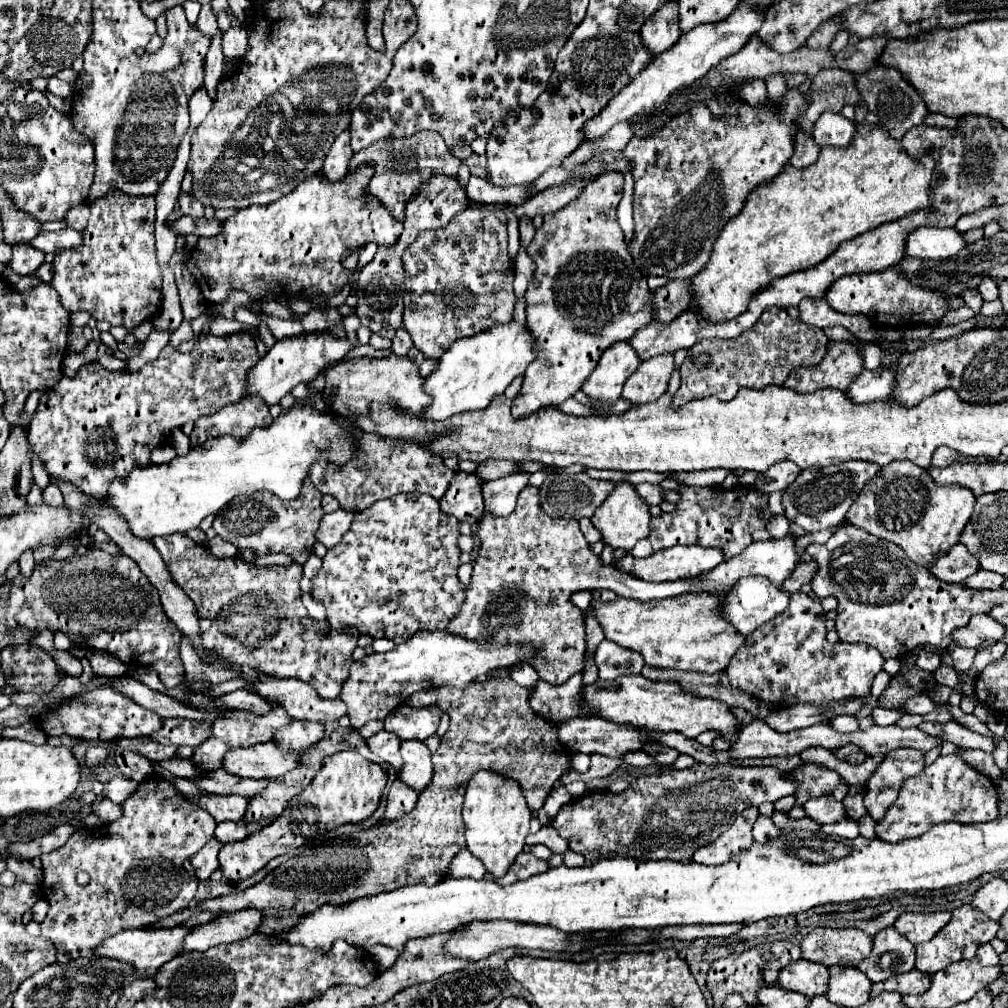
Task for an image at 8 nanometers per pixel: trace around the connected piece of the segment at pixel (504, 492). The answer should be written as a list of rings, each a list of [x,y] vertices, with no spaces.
[[[517,472],[509,474],[507,478],[499,478],[495,482],[485,482],[483,484],[483,500],[485,500],[485,512],[501,514],[507,516],[517,504],[519,492],[527,486],[529,474]]]

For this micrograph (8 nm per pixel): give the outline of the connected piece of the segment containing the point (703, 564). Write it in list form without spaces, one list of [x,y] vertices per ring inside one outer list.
[[[671,546],[667,550],[659,550],[653,552],[649,558],[635,558],[631,554],[623,556],[621,560],[613,562],[613,566],[617,570],[623,570],[631,576],[637,576],[641,580],[647,582],[669,582],[669,580],[679,580],[679,578],[693,578],[699,576],[701,572],[709,572],[713,570],[717,564],[723,562],[723,552],[715,550],[715,548],[701,548],[701,546]]]

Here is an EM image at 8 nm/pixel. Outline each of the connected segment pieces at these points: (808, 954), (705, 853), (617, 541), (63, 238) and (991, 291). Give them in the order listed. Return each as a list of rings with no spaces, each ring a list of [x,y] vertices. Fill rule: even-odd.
[[[815,928],[801,942],[803,958],[825,966],[857,966],[871,954],[871,936],[861,930]]]
[[[747,808],[743,814],[733,822],[729,830],[725,830],[715,842],[711,842],[705,848],[699,848],[693,854],[693,860],[699,864],[723,864],[731,860],[741,850],[747,850],[753,844],[751,828],[757,820],[759,812],[757,808]]]
[[[621,482],[609,494],[609,498],[595,510],[595,514],[591,516],[591,522],[601,532],[601,540],[603,540],[605,546],[611,546],[613,550],[627,550],[627,552],[631,552],[631,548],[639,540],[649,536],[651,514],[649,514],[649,506],[637,496],[635,486],[631,486],[627,482]]]
[[[63,228],[63,230],[57,230],[57,232],[39,232],[39,236],[35,236],[29,246],[41,250],[41,252],[61,252],[61,250],[67,250],[67,248],[73,248],[73,246],[79,246],[81,242],[81,232],[77,230],[71,230],[71,228]]]
[[[985,278],[985,280],[977,286],[977,290],[979,290],[979,294],[981,294],[981,298],[983,298],[985,302],[991,302],[991,300],[995,300],[995,298],[999,296],[997,284],[995,284],[991,278]]]

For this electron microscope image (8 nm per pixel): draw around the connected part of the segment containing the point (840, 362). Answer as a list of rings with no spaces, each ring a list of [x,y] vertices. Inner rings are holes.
[[[831,342],[827,354],[819,366],[813,368],[795,368],[785,386],[797,392],[811,392],[819,388],[837,388],[845,390],[863,370],[863,358],[857,352],[855,344]]]

